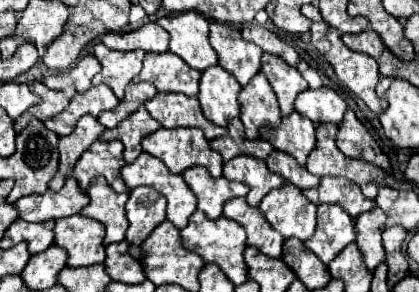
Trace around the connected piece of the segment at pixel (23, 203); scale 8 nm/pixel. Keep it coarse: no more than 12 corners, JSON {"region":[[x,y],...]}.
{"region":[[78,181],[16,201],[26,221],[76,215],[90,203]]}

